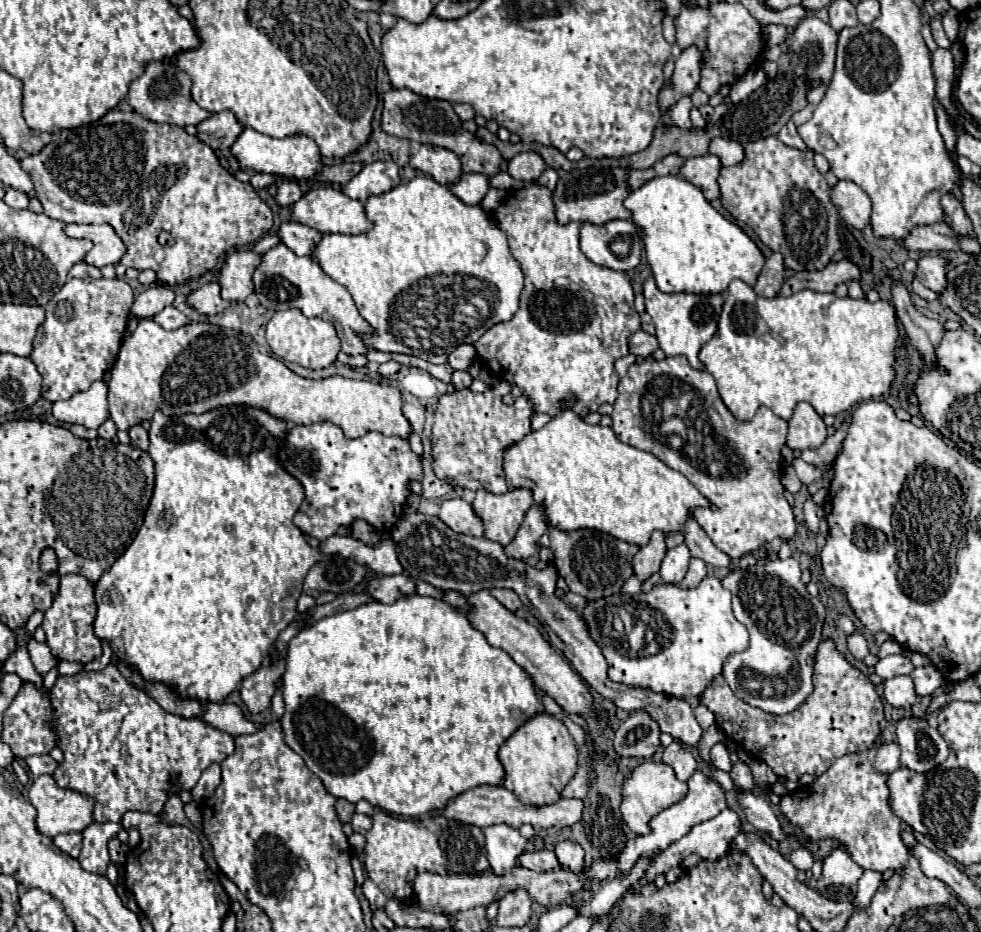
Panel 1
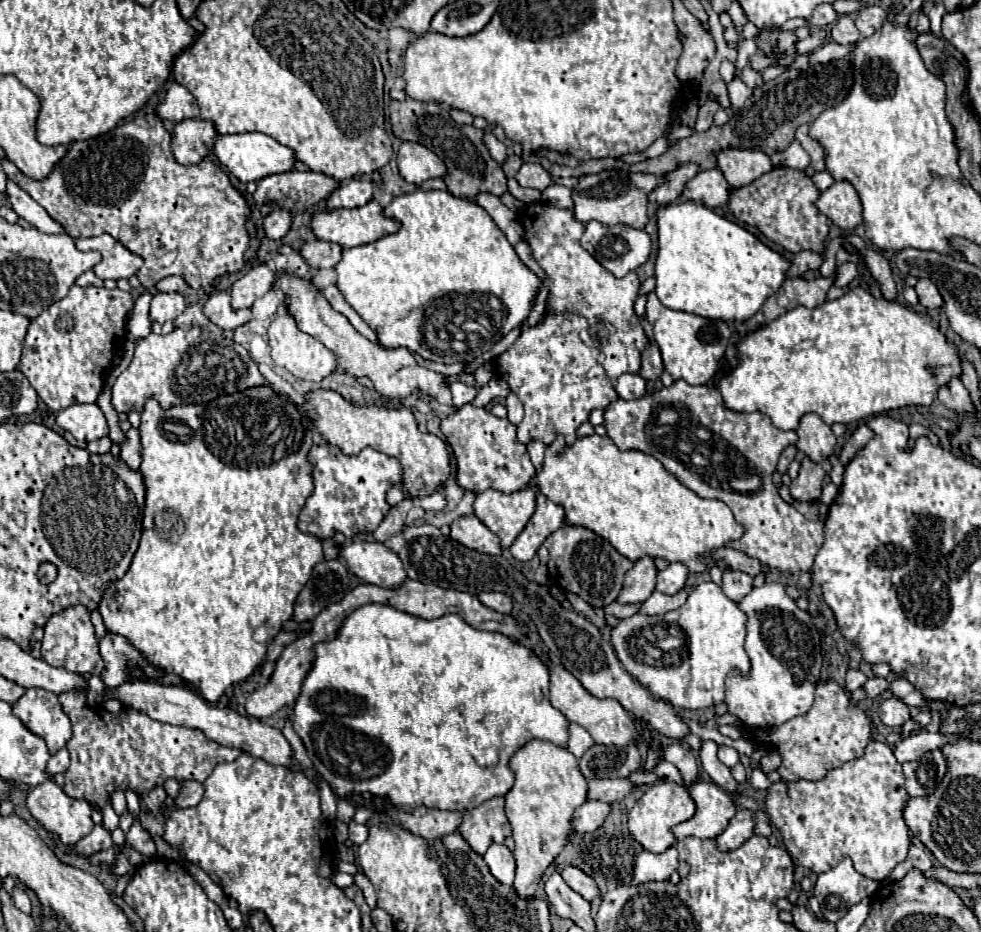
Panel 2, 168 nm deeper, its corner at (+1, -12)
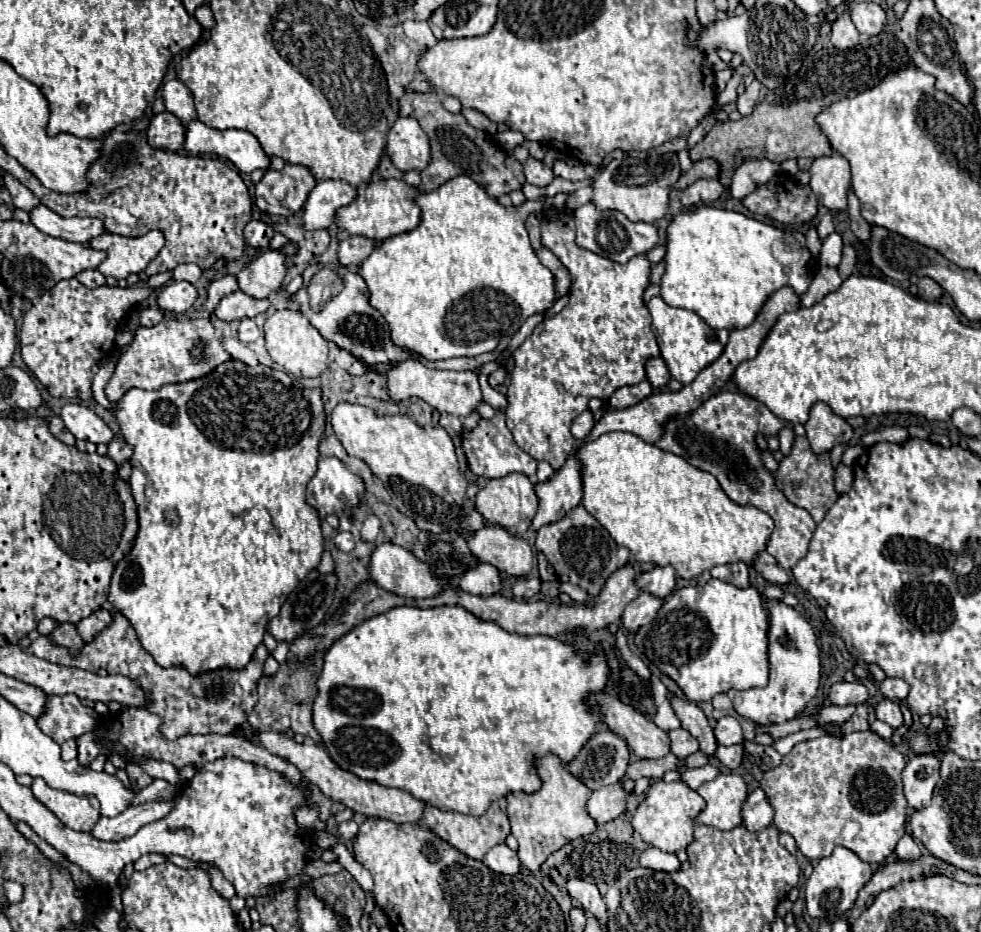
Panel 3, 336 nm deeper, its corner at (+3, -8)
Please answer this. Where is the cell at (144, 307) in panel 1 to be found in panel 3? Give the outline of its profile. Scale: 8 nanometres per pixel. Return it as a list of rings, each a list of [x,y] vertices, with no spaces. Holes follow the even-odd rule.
[[[169,281],[157,295],[157,305],[163,311],[183,313],[197,301],[197,289],[189,281]]]

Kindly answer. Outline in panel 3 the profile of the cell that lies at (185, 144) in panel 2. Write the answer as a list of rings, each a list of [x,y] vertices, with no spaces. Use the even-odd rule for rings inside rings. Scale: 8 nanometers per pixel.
[[[159,113],[147,127],[147,141],[155,149],[183,151],[181,141],[185,139],[185,127],[171,113]]]

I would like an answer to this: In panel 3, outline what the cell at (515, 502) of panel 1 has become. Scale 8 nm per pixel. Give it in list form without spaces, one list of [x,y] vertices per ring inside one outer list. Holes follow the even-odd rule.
[[[509,473],[499,479],[489,479],[477,493],[475,497],[477,511],[489,521],[501,525],[505,531],[521,537],[529,527],[531,521],[537,513],[537,495],[535,495],[535,485],[529,481],[527,475],[523,473]]]

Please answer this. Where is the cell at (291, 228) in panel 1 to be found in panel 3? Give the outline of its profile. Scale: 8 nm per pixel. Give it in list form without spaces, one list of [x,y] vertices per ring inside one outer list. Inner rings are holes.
[[[353,235],[347,241],[339,243],[339,263],[347,267],[359,267],[377,245],[379,245],[377,239]]]

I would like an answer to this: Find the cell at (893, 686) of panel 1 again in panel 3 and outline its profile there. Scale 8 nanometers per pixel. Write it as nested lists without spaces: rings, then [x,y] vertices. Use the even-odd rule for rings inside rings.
[[[883,699],[883,701],[875,707],[875,713],[877,713],[877,719],[879,719],[879,721],[885,721],[885,723],[891,725],[893,729],[897,729],[897,727],[903,725],[901,707],[899,707],[899,703],[895,703],[895,701]]]

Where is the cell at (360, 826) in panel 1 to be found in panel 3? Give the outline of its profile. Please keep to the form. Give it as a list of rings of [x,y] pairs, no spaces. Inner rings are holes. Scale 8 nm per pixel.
[[[353,819],[339,823],[339,835],[341,835],[341,839],[355,839],[357,831],[359,831],[359,825]]]

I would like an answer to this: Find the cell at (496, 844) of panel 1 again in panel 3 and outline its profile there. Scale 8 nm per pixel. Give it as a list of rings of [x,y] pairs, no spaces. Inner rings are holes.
[[[505,843],[495,845],[483,859],[483,863],[495,871],[495,873],[503,873],[503,875],[517,875],[519,873],[519,857],[515,851],[511,851]]]

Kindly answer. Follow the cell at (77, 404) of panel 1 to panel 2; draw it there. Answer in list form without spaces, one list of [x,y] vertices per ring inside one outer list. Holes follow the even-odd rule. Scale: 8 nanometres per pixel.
[[[97,403],[87,405],[71,405],[57,413],[57,425],[65,431],[69,431],[79,441],[93,441],[101,439],[109,433],[107,421],[103,411]]]

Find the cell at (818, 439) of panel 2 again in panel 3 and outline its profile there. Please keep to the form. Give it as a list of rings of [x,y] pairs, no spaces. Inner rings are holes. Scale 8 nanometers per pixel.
[[[821,401],[813,405],[805,429],[811,449],[817,455],[831,451],[839,443],[847,443],[853,437],[853,427],[847,423],[847,419],[835,415],[831,407]]]

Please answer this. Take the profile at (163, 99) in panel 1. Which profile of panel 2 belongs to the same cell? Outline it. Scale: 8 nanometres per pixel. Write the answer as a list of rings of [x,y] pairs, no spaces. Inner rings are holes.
[[[171,83],[167,93],[165,93],[165,99],[155,105],[155,113],[161,119],[171,121],[173,125],[177,125],[185,119],[199,117],[199,107],[195,103],[195,97],[183,85]],[[195,111],[197,111],[197,115],[195,115]]]

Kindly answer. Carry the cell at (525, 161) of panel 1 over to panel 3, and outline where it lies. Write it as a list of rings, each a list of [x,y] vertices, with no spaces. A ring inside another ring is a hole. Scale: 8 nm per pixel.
[[[529,157],[523,163],[523,171],[525,171],[527,183],[537,185],[537,187],[547,187],[553,181],[553,177],[555,177],[553,171],[551,171],[551,167],[547,167],[543,161],[537,161],[533,157]]]

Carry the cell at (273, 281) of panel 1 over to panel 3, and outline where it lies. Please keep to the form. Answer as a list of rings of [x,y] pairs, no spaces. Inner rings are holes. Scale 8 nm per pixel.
[[[413,359],[401,361],[395,367],[381,363],[381,365],[377,365],[377,371],[381,375],[385,375],[389,395],[393,401],[407,401],[409,397],[419,397],[425,403],[429,403],[433,409],[437,409],[439,413],[449,413],[449,415],[457,415],[457,417],[467,417],[483,401],[477,373],[473,373],[473,371],[435,371]]]

